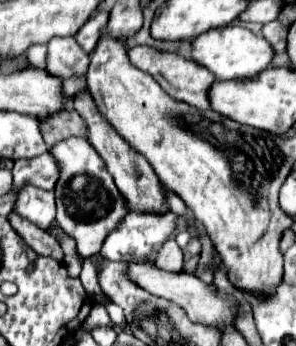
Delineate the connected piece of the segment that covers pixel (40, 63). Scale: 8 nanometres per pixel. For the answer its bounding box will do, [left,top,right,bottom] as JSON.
[28,45,46,67]

